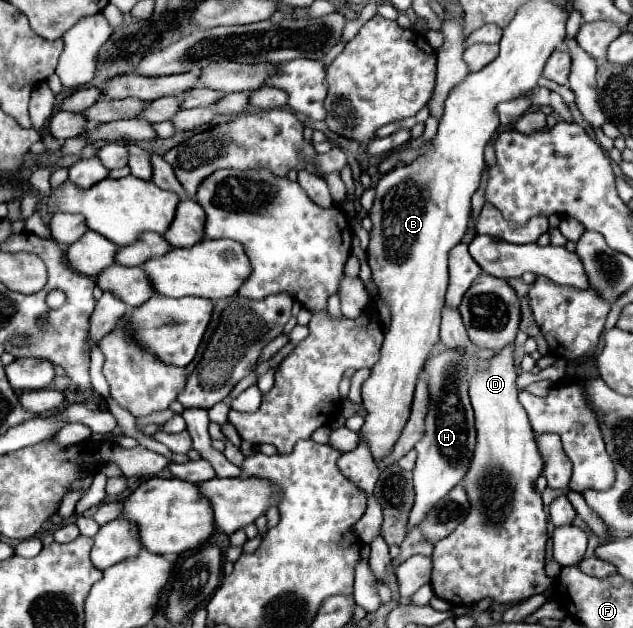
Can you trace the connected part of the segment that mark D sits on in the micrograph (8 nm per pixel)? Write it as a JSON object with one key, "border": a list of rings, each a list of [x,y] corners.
{"border":[[[508,344],[490,360],[484,360],[482,368],[474,372],[470,380],[470,400],[476,416],[476,448],[464,476],[464,490],[470,500],[470,512],[452,534],[434,544],[430,586],[438,598],[442,598],[442,582],[448,598],[462,604],[474,604],[486,596],[502,604],[520,602],[534,594],[544,594],[552,586],[552,580],[544,572],[548,540],[546,512],[540,494],[534,492],[534,482],[542,474],[544,462],[536,448],[536,438],[528,414],[518,402],[516,378],[518,372],[514,362],[514,344]]]}

